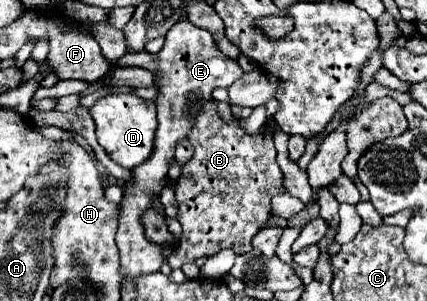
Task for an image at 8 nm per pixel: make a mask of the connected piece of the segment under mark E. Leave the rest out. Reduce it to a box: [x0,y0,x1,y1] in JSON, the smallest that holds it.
[116,21,242,277]

